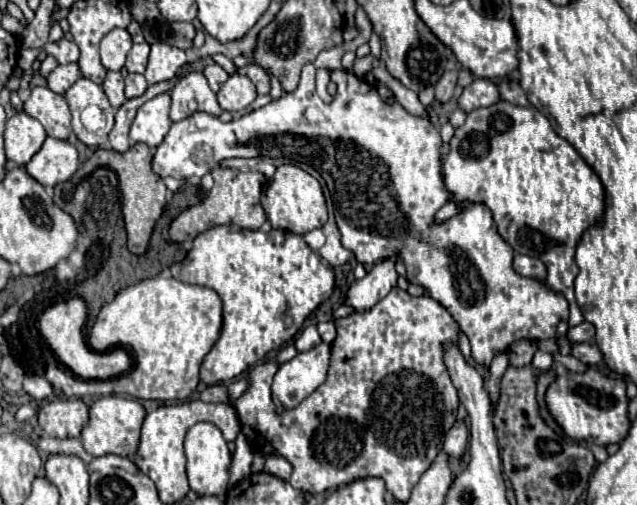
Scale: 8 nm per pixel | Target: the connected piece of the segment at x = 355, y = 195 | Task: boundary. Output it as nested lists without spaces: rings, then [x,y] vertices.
[[[306,64],[302,68],[300,84],[294,92],[272,100],[270,104],[228,124],[206,112],[194,112],[192,116],[174,122],[164,142],[156,148],[152,170],[162,178],[172,176],[176,180],[188,180],[192,176],[202,178],[226,158],[268,156],[284,158],[290,164],[306,162],[316,172],[320,172],[334,196],[336,224],[342,234],[342,246],[354,252],[360,264],[376,264],[398,252],[408,268],[410,284],[424,286],[428,296],[438,300],[470,338],[472,358],[476,362],[490,366],[490,360],[498,352],[504,352],[514,340],[544,340],[556,336],[556,326],[568,320],[566,298],[560,292],[554,292],[546,282],[534,278],[530,280],[514,272],[514,250],[498,236],[492,214],[490,210],[486,212],[486,206],[468,206],[468,214],[460,214],[448,220],[444,226],[434,224],[434,212],[448,200],[448,192],[440,174],[442,140],[438,130],[428,120],[410,116],[400,104],[384,104],[376,86],[370,86],[366,80],[344,70],[332,72],[336,94],[334,100],[326,104],[316,94],[314,74],[316,68]]]

